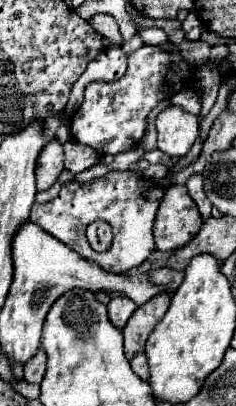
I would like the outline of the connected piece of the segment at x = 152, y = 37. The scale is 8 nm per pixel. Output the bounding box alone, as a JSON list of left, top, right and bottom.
[139,29,167,47]

